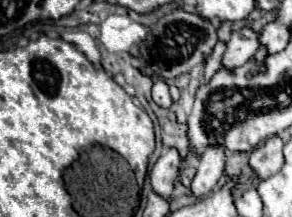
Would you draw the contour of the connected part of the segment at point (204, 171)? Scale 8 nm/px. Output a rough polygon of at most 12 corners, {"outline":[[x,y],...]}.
{"outline":[[210,146],[190,186],[202,198],[224,174],[222,146]]}

